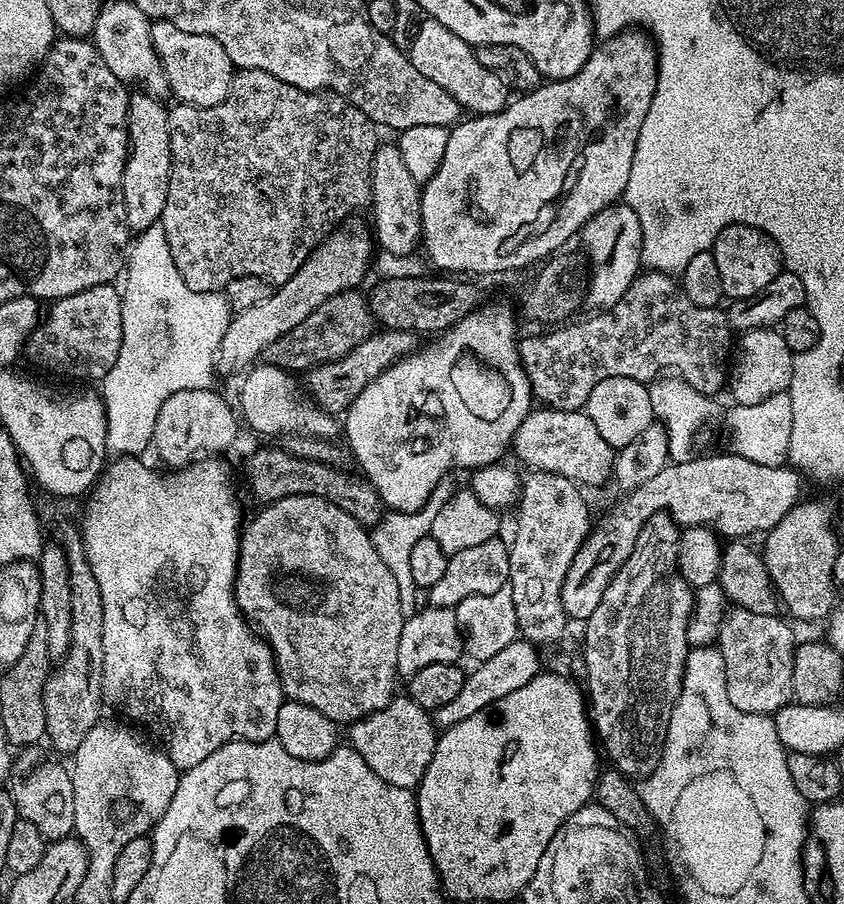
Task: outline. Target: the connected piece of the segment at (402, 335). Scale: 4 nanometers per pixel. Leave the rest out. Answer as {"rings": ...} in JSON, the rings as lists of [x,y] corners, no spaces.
{"rings":[[[393,328],[387,330],[376,330],[366,342],[354,346],[350,354],[346,354],[337,360],[331,360],[325,364],[319,364],[317,368],[310,368],[306,373],[308,379],[308,392],[310,400],[322,411],[331,414],[343,414],[348,407],[378,378],[378,374],[385,372],[394,362],[398,362],[403,356],[409,356],[418,347],[418,336],[414,332],[399,332]]]}

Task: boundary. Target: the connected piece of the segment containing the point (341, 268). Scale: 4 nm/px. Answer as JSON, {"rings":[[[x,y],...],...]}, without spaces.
{"rings":[[[348,227],[333,231],[308,255],[304,265],[285,284],[273,291],[270,299],[233,315],[232,321],[226,326],[226,334],[222,334],[216,355],[216,370],[221,377],[228,376],[231,372],[243,373],[253,361],[263,357],[264,352],[274,342],[278,342],[278,338],[282,338],[282,334],[294,330],[298,322],[306,322],[306,318],[310,318],[310,314],[314,314],[322,302],[334,298],[334,294],[360,286],[373,263],[374,240],[369,229],[367,232],[364,228]]]}

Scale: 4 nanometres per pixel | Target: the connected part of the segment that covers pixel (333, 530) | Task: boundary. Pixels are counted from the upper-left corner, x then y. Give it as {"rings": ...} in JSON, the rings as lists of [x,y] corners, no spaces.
{"rings":[[[287,496],[261,507],[259,511],[249,524],[247,521],[240,539],[240,560],[236,563],[236,605],[245,620],[271,646],[285,697],[306,706],[314,706],[314,710],[326,714],[326,718],[330,718],[338,726],[351,725],[353,720],[361,720],[364,716],[382,710],[398,692],[398,638],[402,638],[402,626],[406,617],[399,609],[398,585],[390,574],[389,567],[378,556],[369,533],[357,525],[353,516],[346,514],[338,505],[331,504],[323,496]]]}

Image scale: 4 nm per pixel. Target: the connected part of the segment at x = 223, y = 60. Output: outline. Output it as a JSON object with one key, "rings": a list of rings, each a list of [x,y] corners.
{"rings":[[[157,20],[152,24],[154,50],[164,67],[168,79],[168,91],[181,104],[193,104],[199,108],[218,106],[218,102],[230,96],[234,69],[226,50],[214,38],[206,34],[190,34],[178,30],[174,22]]]}

